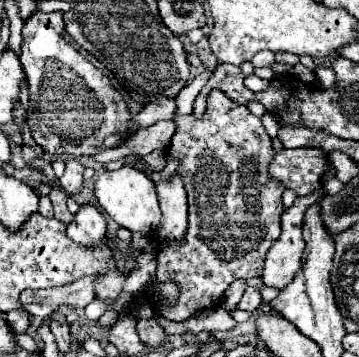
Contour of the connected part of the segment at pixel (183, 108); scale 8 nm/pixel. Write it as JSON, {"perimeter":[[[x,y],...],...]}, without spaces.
{"perimeter":[[[206,72],[206,74],[198,74],[188,86],[184,86],[184,90],[180,90],[180,94],[176,96],[176,104],[178,104],[176,114],[182,116],[182,114],[190,114],[190,112],[192,112],[192,104],[194,104],[198,92],[202,90],[202,86],[206,84],[206,80],[208,80],[210,76],[212,76],[210,72]]]}

